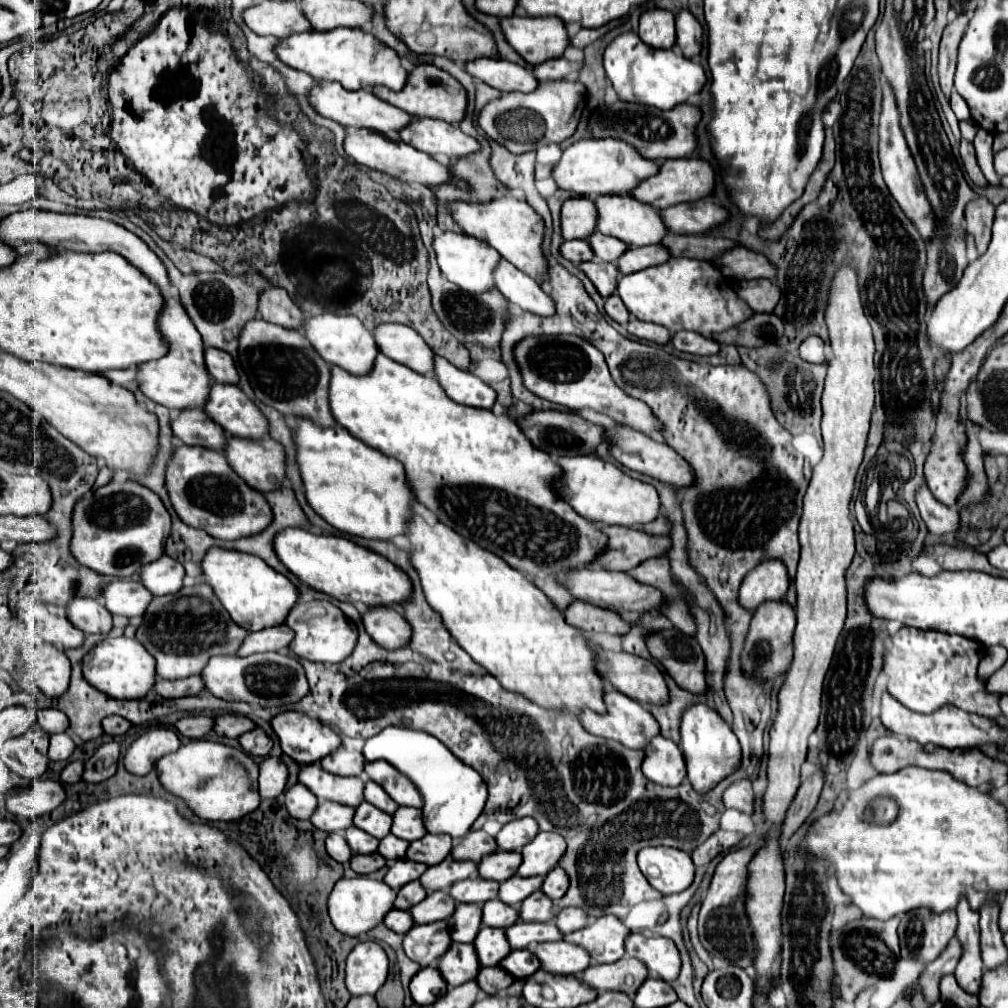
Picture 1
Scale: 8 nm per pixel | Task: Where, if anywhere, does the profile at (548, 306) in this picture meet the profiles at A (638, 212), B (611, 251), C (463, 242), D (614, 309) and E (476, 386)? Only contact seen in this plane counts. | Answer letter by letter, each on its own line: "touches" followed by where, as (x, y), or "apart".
A: apart
B: apart
C: touches (494, 271)
D: apart
E: apart

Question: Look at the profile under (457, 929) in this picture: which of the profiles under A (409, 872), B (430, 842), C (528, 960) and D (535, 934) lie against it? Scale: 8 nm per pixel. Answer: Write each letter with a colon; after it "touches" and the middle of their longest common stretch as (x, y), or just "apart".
A: apart
B: apart
C: apart
D: apart

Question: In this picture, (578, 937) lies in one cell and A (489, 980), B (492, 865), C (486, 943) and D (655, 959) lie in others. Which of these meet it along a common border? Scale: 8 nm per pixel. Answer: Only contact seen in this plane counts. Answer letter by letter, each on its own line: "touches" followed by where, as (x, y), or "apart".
A: apart
B: apart
C: apart
D: touches (624, 944)

